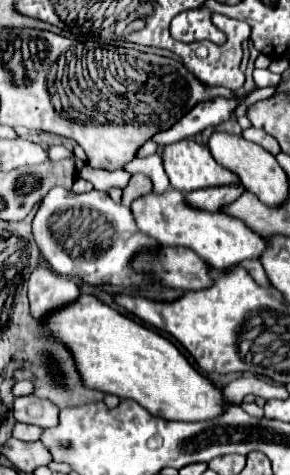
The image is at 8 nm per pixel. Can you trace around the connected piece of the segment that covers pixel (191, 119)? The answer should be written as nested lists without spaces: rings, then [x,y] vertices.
[[[216,98],[210,102],[202,102],[198,106],[194,106],[184,118],[178,120],[178,124],[174,124],[172,128],[156,134],[152,140],[158,142],[160,146],[178,142],[182,138],[188,138],[196,132],[204,132],[206,128],[214,128],[222,122],[226,122],[232,114],[232,110],[238,106],[242,98],[236,100],[224,100],[224,98]]]

